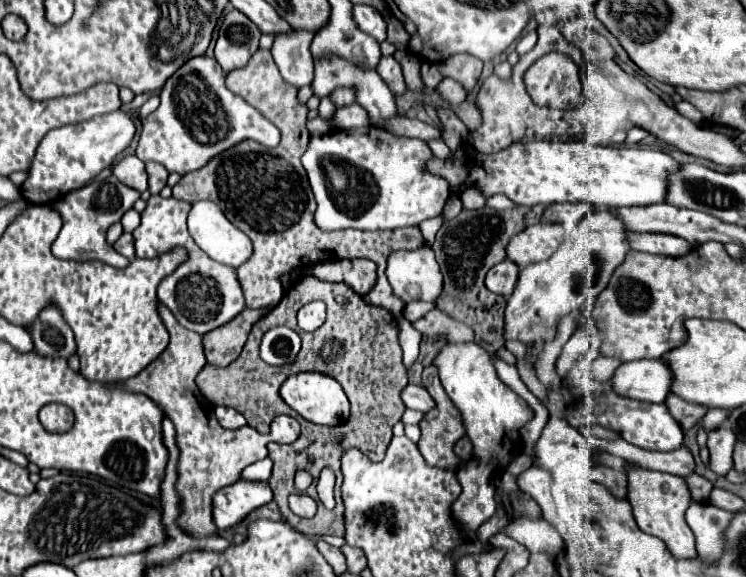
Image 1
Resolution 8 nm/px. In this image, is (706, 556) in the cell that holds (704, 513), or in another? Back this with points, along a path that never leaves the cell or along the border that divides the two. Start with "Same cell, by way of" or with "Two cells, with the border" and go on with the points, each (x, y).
Same cell, by way of (707, 535)

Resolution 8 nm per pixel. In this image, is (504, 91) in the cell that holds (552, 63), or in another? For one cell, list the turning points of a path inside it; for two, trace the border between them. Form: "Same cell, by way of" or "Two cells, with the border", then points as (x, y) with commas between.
Two cells, with the border (569, 56), (560, 52), (551, 52), (539, 58), (525, 72), (524, 81), (527, 92), (535, 104), (554, 109), (572, 110)

